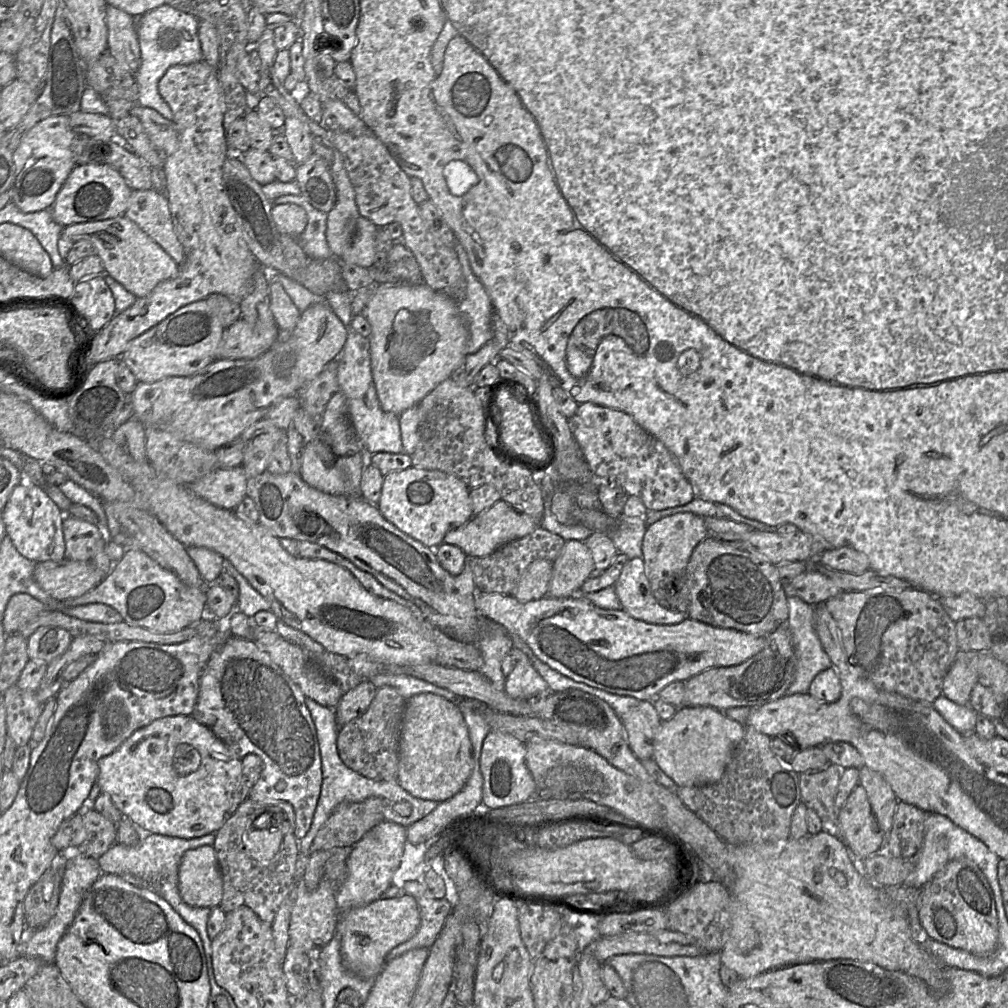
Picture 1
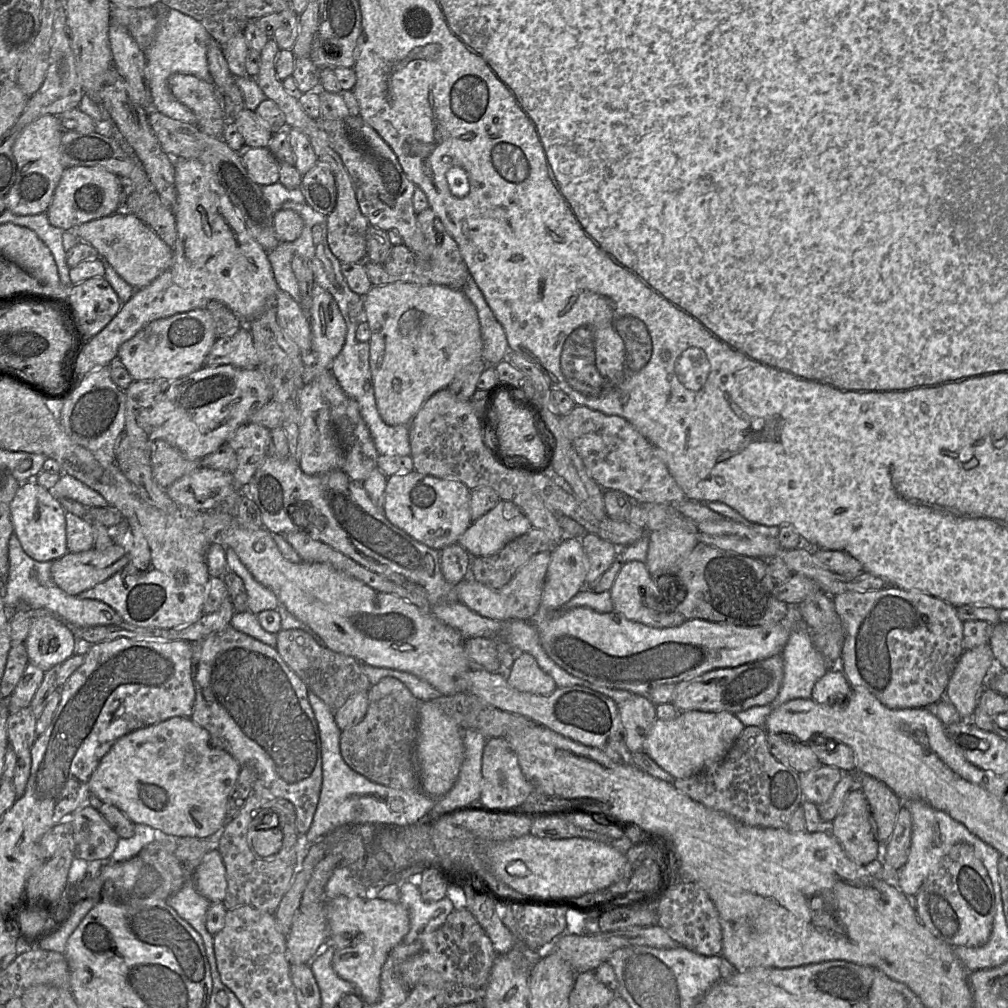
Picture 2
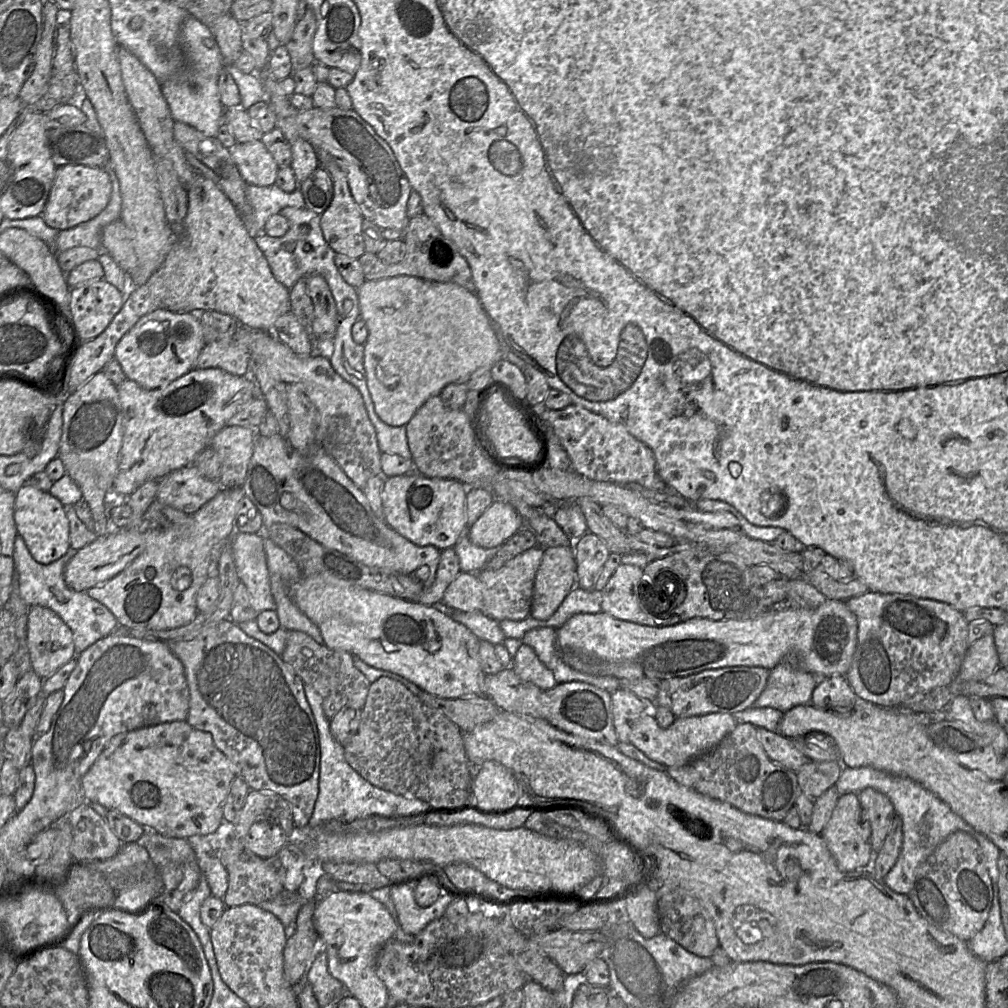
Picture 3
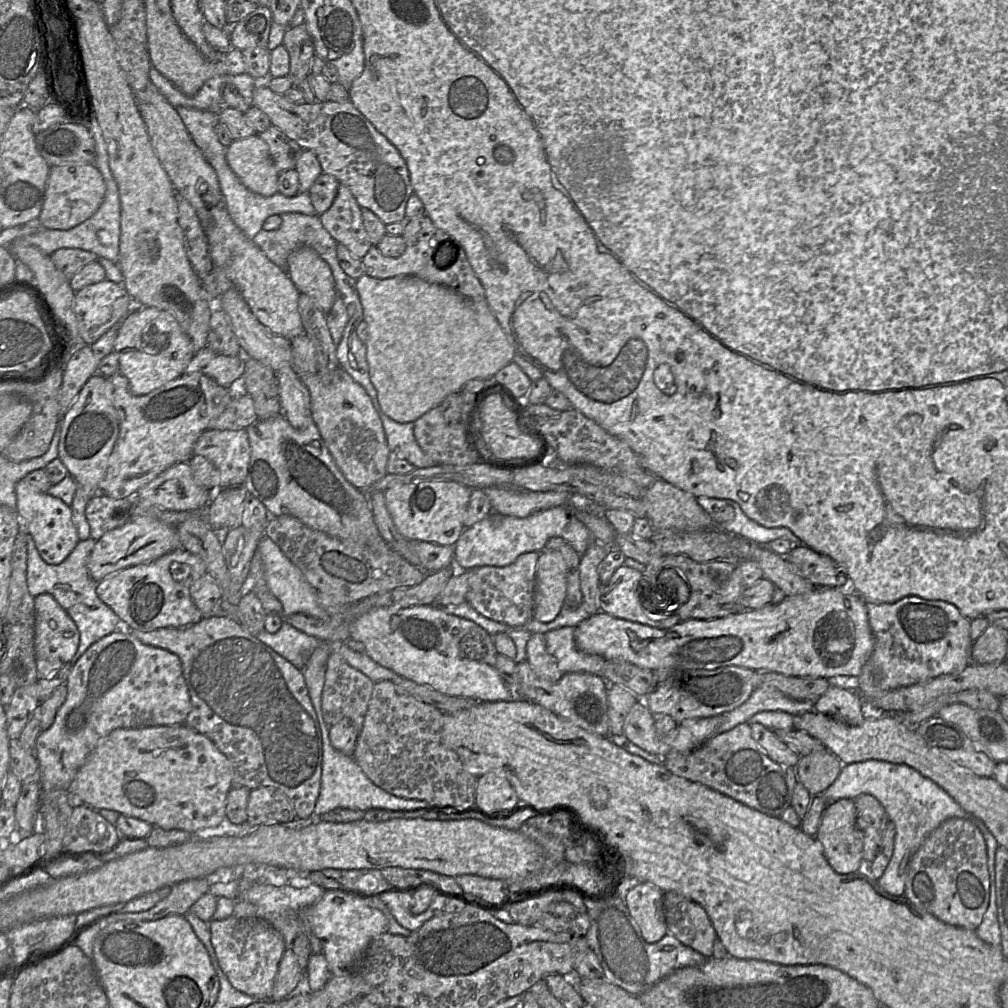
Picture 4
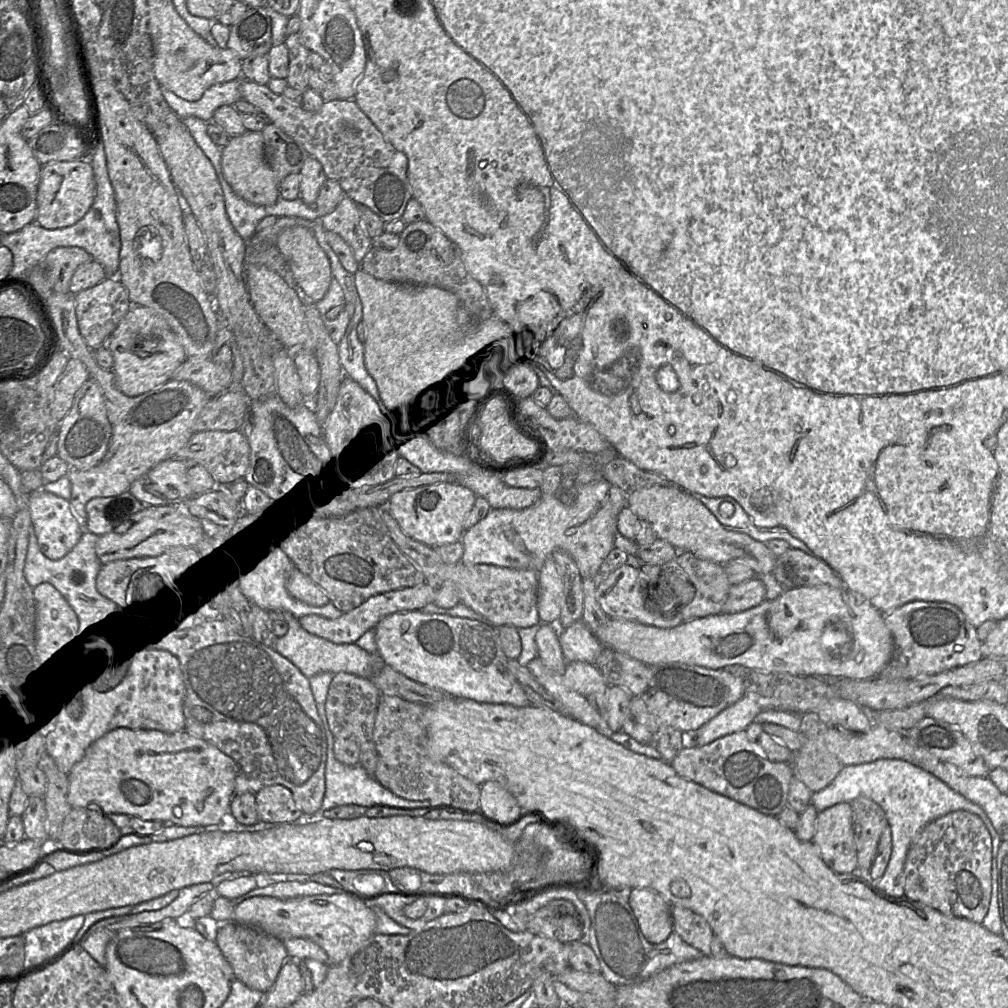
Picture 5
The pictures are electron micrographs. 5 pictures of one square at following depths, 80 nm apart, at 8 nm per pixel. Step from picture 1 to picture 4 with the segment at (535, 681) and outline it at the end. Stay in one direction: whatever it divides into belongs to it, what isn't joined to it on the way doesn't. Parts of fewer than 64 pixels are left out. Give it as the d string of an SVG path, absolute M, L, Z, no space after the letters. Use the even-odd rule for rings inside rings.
M532 634L526 646L526 653L526 662L539 677L550 682L561 679L563 673L558 669L556 658L547 652L545 634Z

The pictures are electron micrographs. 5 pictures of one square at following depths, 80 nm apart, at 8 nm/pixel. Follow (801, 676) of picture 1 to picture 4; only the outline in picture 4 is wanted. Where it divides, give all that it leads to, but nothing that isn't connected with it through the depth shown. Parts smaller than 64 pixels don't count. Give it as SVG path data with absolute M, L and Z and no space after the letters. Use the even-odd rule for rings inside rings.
M761 685L756 687L742 705L730 712L718 715L721 720L717 734L729 731L741 723L747 723L753 715L759 712L782 711L797 716L813 710L815 710L813 701L797 701L785 696L773 686Z

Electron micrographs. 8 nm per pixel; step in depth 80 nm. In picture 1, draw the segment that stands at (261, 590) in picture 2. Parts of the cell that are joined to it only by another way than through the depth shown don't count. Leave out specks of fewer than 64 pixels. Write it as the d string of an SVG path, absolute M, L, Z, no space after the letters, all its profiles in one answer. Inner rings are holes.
M226 559L223 561L223 570L229 573L238 583L239 595L236 600L237 611L252 618L259 611L268 611L271 609L270 603Z

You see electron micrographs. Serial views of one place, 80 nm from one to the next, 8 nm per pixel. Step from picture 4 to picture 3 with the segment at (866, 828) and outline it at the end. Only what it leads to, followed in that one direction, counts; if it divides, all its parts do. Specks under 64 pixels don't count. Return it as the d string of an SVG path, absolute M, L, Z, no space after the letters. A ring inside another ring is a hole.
M865 788L858 792L862 818L870 828L870 844L874 853L881 848L896 812L890 799L883 793Z

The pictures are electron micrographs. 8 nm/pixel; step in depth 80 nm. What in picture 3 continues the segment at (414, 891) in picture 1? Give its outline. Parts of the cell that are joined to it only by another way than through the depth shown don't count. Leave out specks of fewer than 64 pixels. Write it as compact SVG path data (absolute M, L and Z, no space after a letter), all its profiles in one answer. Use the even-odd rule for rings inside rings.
M397 884L391 887L391 899L396 910L398 926L406 934L416 936L430 922L445 915L445 911L453 898L442 892L431 906L421 908L414 899L414 885Z

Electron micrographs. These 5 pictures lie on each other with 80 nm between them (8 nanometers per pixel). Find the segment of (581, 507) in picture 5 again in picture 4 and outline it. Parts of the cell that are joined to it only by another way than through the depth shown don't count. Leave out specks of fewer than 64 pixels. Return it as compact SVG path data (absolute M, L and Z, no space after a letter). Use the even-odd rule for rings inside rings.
M557 506L526 518L504 516L492 511L472 527L466 527L453 546L454 566L466 571L484 566L505 567L527 552L542 552L552 537L561 537L582 555L594 541L589 529L566 506Z

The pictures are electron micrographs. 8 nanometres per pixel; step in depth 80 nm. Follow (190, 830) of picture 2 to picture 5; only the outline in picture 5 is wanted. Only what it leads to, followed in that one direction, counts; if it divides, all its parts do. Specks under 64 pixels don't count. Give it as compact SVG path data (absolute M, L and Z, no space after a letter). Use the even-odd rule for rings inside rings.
M127 727L115 728L94 741L86 750L84 757L78 761L68 773L69 792L68 800L73 807L98 806L104 814L123 813L130 817L139 817L144 820L157 820L164 824L180 826L208 826L218 824L227 812L230 802L235 795L235 778L238 773L237 763L216 746L198 738L186 730L177 732L163 732L157 729L130 729Z

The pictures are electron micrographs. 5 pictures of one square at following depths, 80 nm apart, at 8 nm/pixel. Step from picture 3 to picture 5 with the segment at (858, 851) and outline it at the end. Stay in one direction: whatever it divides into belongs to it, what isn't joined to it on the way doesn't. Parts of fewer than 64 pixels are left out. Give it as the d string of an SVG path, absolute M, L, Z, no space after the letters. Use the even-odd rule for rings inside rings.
M838 803L818 813L812 841L824 863L833 872L858 872L858 843L853 829L850 803Z

